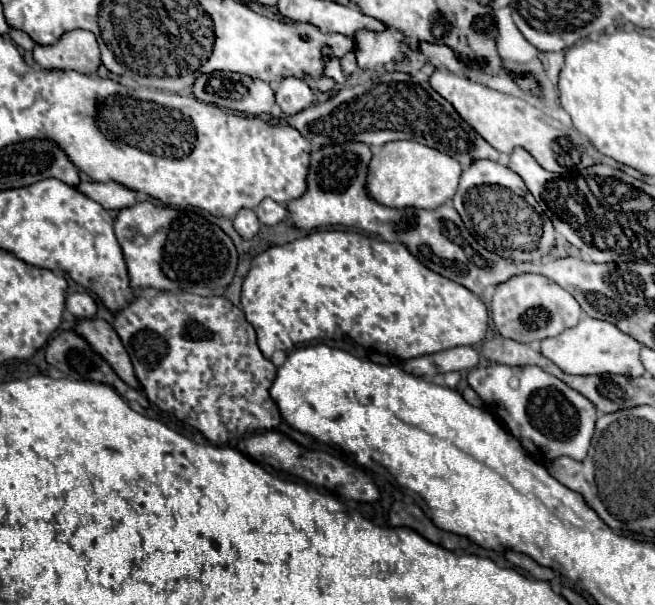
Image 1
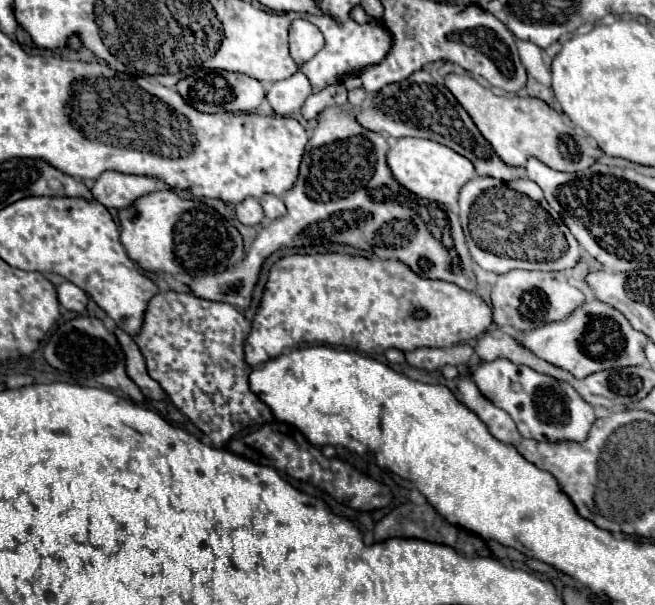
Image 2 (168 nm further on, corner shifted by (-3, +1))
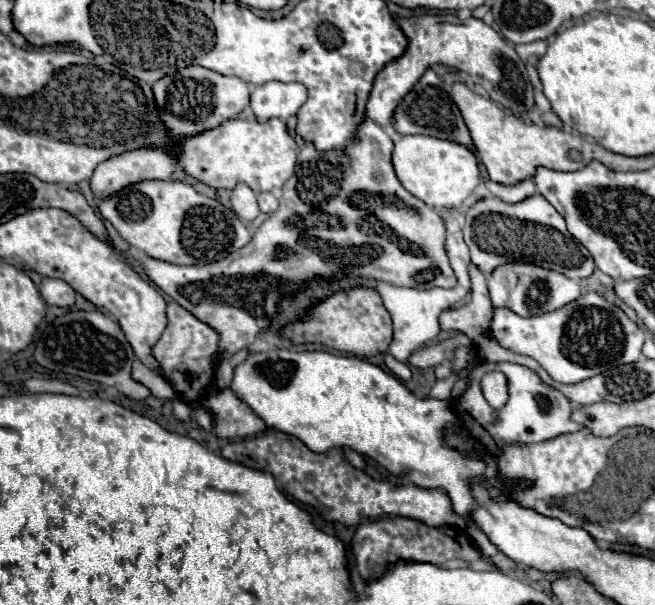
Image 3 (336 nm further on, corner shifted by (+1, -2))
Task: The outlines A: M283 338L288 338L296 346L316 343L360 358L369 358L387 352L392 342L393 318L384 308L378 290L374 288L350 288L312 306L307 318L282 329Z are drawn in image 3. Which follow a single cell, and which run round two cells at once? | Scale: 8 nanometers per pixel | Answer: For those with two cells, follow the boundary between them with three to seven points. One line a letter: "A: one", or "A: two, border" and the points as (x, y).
A: one

